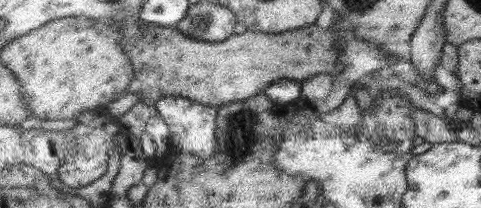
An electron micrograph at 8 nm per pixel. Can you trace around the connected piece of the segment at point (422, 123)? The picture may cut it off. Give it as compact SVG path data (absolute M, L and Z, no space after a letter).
M413 109L411 116L415 122L415 133L431 145L460 141L458 130L451 130L450 122L447 119L423 109Z

